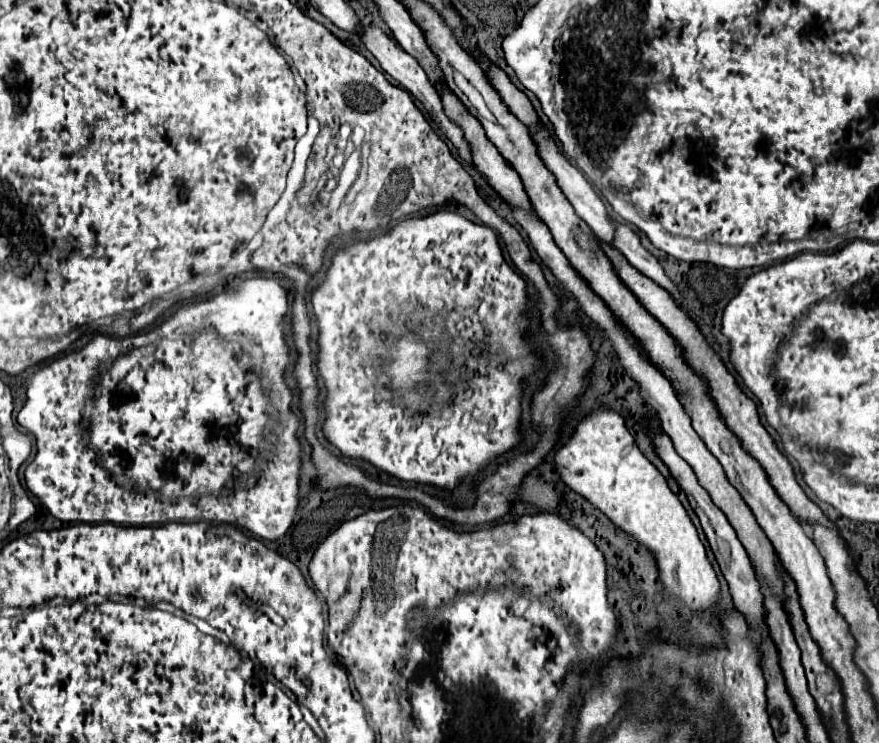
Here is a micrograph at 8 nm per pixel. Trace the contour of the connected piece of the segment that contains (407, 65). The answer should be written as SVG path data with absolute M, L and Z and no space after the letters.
M376 25L364 27L364 31L360 31L360 39L362 39L362 43L366 45L366 49L370 49L370 53L380 61L380 67L382 67L392 79L396 79L406 91L410 91L418 101L424 103L424 107L426 107L426 111L430 113L432 121L434 121L434 123L440 127L440 131L456 145L456 149L460 151L460 157L466 159L468 163L472 163L472 159L470 159L470 147L468 147L468 143L466 143L464 137L462 137L462 129L460 129L458 125L454 125L454 123L444 115L444 109L442 109L442 103L440 103L440 95L438 95L438 91L428 83L428 75L424 75L424 69L416 63L416 59L412 59L408 53L400 51L400 45L396 45L396 43L394 43L380 27L376 27Z

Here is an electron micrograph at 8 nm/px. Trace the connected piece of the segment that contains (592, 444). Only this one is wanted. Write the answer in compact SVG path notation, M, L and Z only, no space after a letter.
M608 409L586 417L572 439L558 447L556 467L564 483L586 497L612 523L646 545L658 563L664 589L690 609L714 607L720 583L706 557L706 549L692 525L686 509L670 491L662 473L640 453L624 419Z

